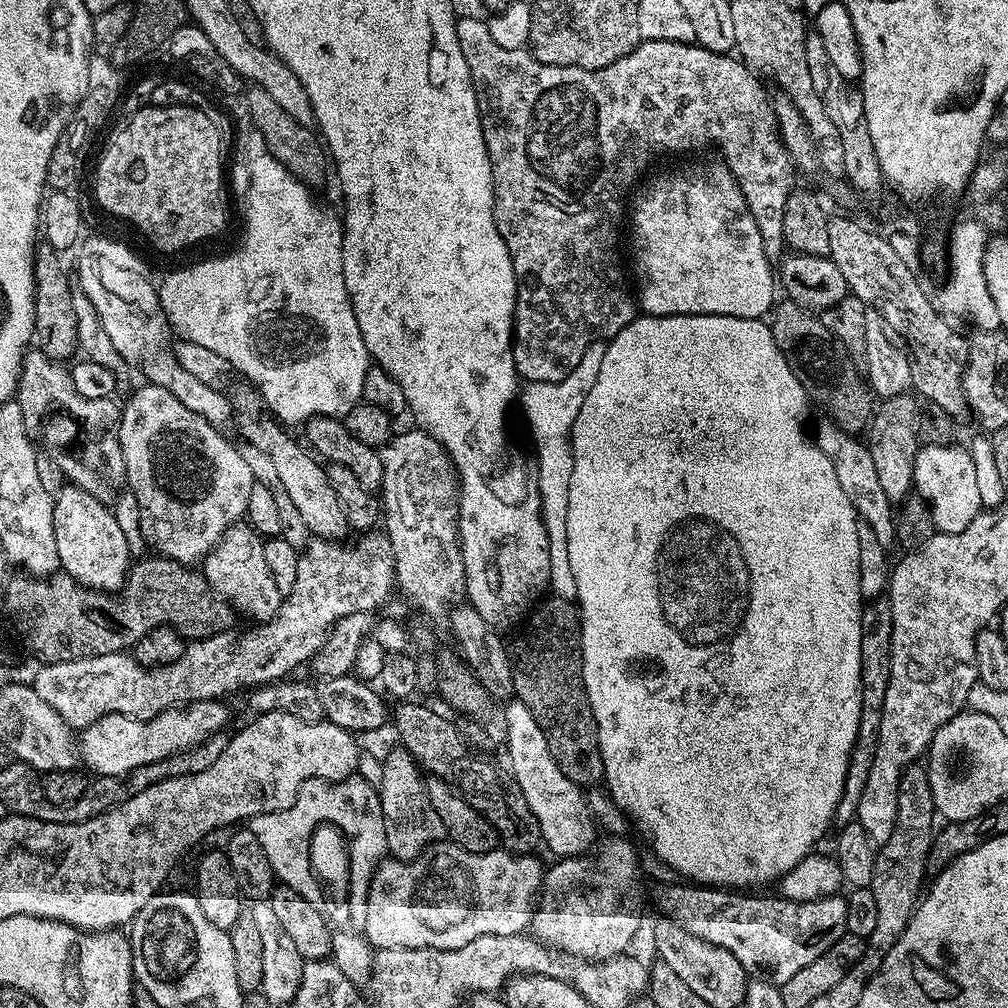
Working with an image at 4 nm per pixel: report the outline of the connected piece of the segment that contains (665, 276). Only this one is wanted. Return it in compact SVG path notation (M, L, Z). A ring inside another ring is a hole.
M700 160L696 165L693 166L689 172L668 172L665 176L656 176L644 189L641 187L639 191L635 193L636 201L631 201L630 204L630 220L632 216L632 260L636 263L636 280L640 283L640 296L638 292L638 308L641 313L650 316L729 316L730 318L750 318L751 320L758 320L767 317L771 313L774 307L774 301L778 296L778 280L774 275L774 264L773 261L766 254L764 249L764 243L762 242L762 234L758 230L758 222L754 222L754 214L750 214L750 210L746 206L746 198L742 194L742 190L736 184L735 178L732 176L732 172L728 169L723 162L716 162L716 164L711 164L708 160Z

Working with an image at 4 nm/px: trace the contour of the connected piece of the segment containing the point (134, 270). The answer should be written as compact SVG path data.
M92 236L84 242L78 248L80 257L76 260L74 280L78 291L86 294L90 306L95 310L102 330L110 342L114 342L114 350L118 350L121 361L137 368L147 383L157 384L162 390L170 390L170 394L174 394L174 398L178 398L186 410L198 414L198 418L206 418L214 430L231 433L234 428L234 406L229 397L227 400L219 388L198 382L190 370L180 365L175 351L171 347L167 348L170 325L164 315L164 307L160 304L157 285L154 280L152 284L143 262L126 245L108 236Z

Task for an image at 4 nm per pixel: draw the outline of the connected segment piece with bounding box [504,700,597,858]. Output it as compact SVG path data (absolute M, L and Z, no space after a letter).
M512 700L505 708L506 748L512 768L510 772L522 790L531 813L538 820L541 843L558 858L585 855L595 845L597 829L581 787L570 782L558 768L548 748L546 736L525 704Z

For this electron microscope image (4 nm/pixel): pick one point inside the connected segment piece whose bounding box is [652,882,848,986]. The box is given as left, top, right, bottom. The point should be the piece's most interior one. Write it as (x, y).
(773, 938)

